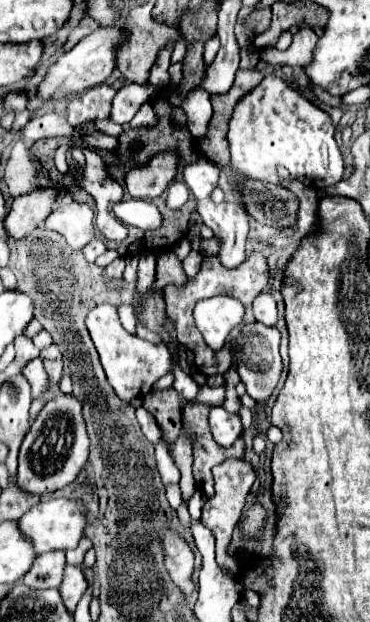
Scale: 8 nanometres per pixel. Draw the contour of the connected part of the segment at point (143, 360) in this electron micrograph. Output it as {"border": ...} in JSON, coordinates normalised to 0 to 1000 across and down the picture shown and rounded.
{"border":[[[300,489],[257,492],[235,508],[235,531],[241,531],[246,547],[251,547],[251,553],[268,566],[273,582],[278,582],[278,595],[289,601],[289,611],[305,621],[305,627],[322,633],[322,640],[359,643],[359,640],[376,640],[386,630],[397,633],[408,627],[408,621],[435,605],[446,605],[451,598],[473,601],[468,624],[484,630],[489,640],[500,640],[500,643],[527,643],[532,640],[543,621],[511,601],[500,601],[478,585],[468,585],[451,556],[446,553],[408,553],[408,550],[392,550],[392,547],[370,543],[365,537],[349,537],[327,524],[311,492],[300,492]]]}

